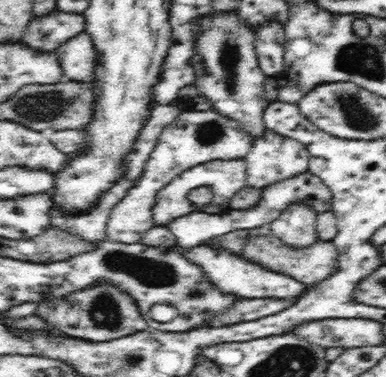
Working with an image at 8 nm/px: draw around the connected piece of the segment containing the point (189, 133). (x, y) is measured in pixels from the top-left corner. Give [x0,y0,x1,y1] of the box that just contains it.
[106,110,254,244]

